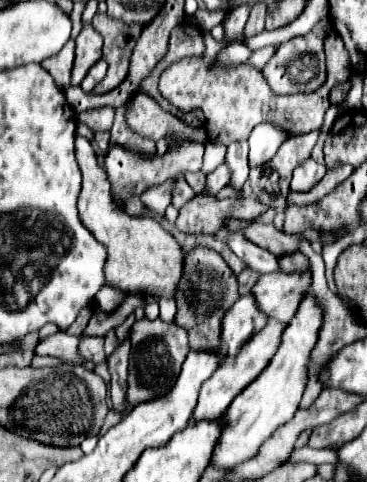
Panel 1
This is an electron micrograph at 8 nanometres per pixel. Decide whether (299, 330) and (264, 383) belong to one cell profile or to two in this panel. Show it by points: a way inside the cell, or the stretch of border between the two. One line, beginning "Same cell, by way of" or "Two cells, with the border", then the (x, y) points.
Same cell, by way of (288, 364)

